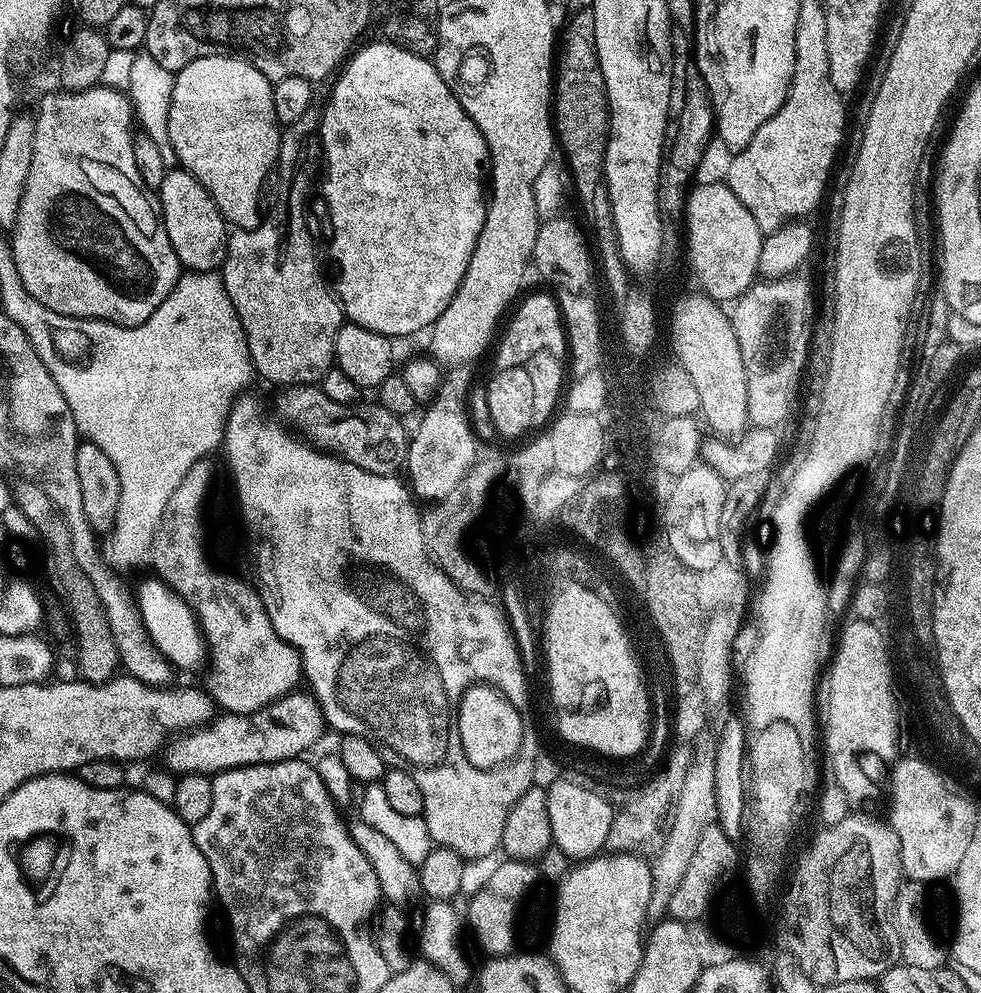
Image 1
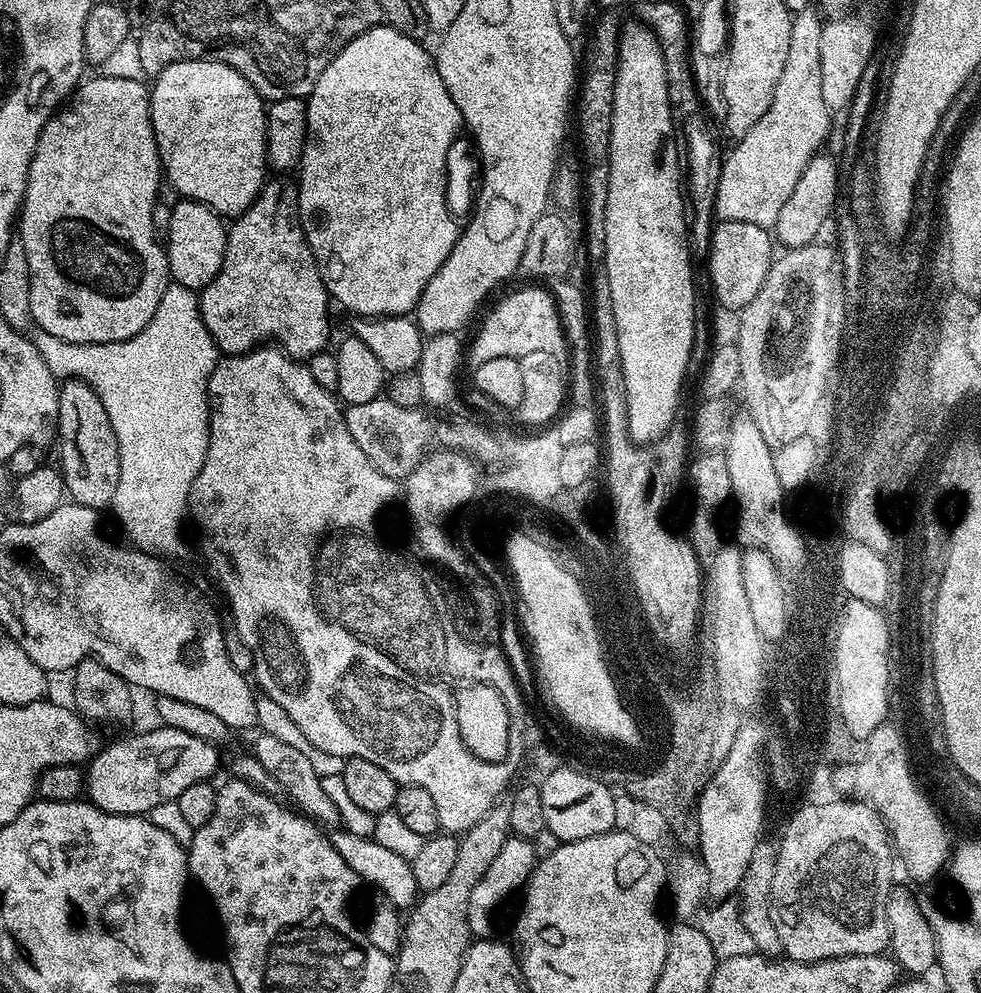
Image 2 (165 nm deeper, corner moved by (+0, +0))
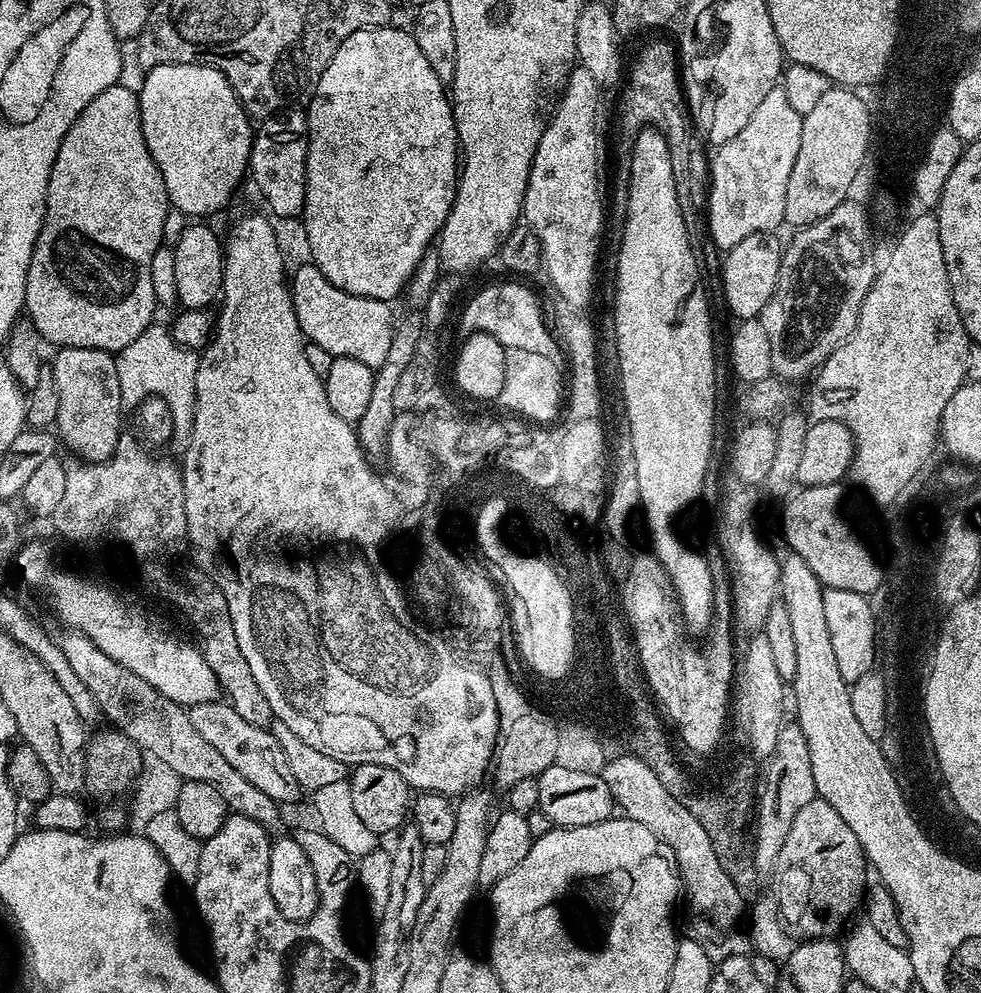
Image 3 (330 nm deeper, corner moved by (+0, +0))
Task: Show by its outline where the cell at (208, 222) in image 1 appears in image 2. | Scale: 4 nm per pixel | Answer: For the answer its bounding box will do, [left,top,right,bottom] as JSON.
[166,199,229,290]

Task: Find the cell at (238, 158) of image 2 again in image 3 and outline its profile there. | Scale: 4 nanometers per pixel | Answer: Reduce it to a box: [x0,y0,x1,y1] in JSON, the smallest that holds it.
[138,64,254,218]

